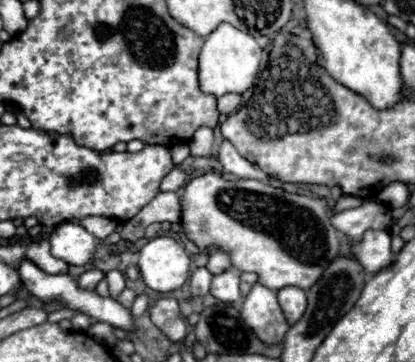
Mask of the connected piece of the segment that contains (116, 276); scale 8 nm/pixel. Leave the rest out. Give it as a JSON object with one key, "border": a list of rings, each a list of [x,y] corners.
{"border":[[[110,271],[110,273],[106,273],[106,279],[108,279],[108,291],[110,291],[110,295],[116,299],[116,297],[122,293],[122,289],[126,287],[126,279],[124,279],[124,275],[122,275],[120,271]]]}

